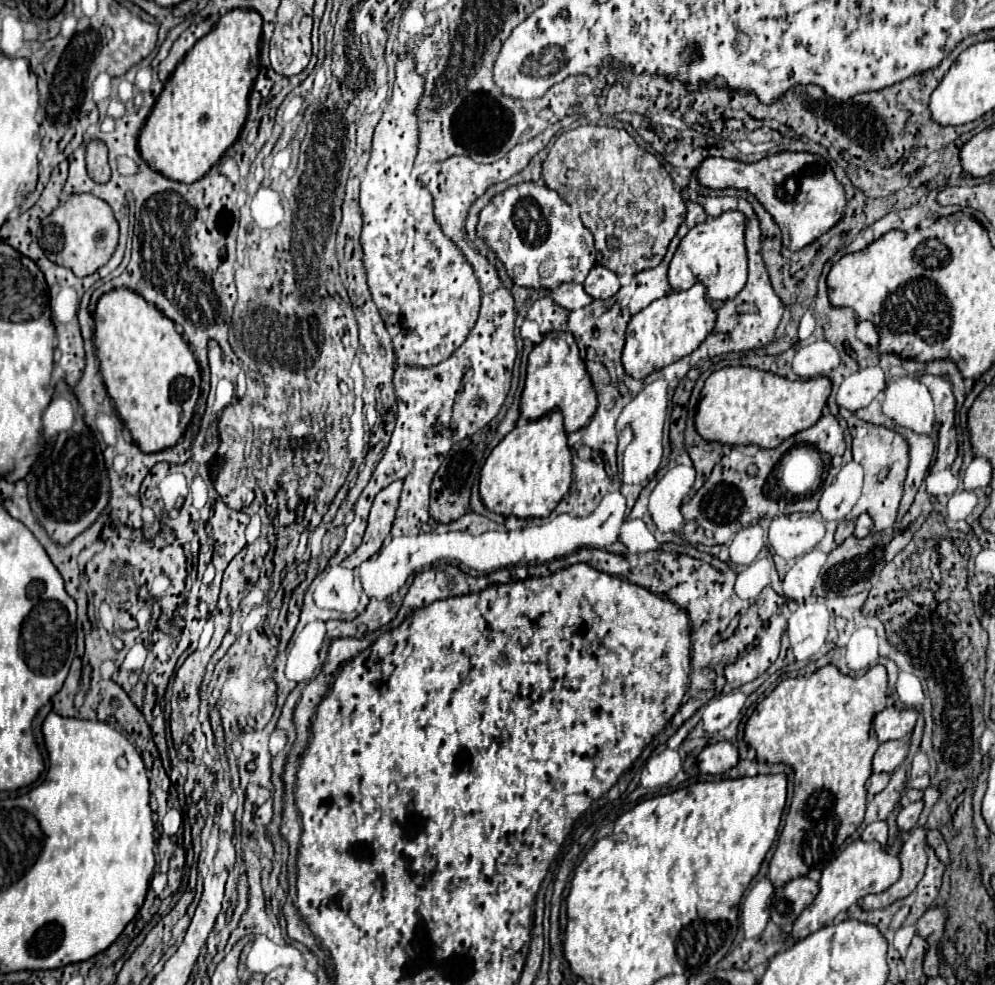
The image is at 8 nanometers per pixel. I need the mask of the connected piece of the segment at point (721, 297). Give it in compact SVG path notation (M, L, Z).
M726 211L686 233L670 261L668 283L674 291L686 291L694 283L702 283L706 287L708 301L728 301L746 285L746 261L744 215L740 211Z

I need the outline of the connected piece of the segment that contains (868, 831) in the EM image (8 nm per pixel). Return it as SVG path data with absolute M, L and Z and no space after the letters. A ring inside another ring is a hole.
M886 821L870 823L870 825L864 829L862 839L864 839L864 841L878 841L878 843L884 847L884 845L886 845L886 839L888 839L888 827L886 827Z

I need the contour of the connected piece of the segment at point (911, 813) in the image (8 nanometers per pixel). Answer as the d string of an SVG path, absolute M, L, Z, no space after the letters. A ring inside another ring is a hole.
M916 801L916 803L908 803L906 807L900 809L898 817L896 817L896 825L900 831L910 831L910 827L914 827L914 823L918 821L918 815L922 813L924 803Z

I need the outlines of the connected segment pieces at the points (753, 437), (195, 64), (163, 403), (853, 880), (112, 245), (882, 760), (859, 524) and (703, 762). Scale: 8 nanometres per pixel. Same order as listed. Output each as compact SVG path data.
M724 367L706 379L694 427L706 441L774 449L784 439L812 427L820 419L830 389L832 385L826 377L790 381L752 367Z
M234 9L222 15L212 31L186 53L166 81L138 137L140 157L150 169L180 183L194 183L220 161L246 121L250 87L258 75L260 35L262 17L256 11Z
M112 289L98 299L94 311L94 345L100 359L100 373L106 391L134 443L144 453L156 453L174 447L184 435L200 397L198 363L188 343L182 339L180 333L176 333L174 323L170 323L170 319L166 319L166 315L162 315L162 311L158 311L152 303L146 303L142 295L130 289Z
M860 839L850 843L832 863L824 867L816 899L808 905L808 909L800 913L800 917L792 923L792 929L786 935L792 941L808 937L810 933L822 929L826 923L832 923L838 917L838 913L848 911L850 905L858 903L868 893L882 893L886 887L890 887L890 883L898 881L898 875L900 875L898 857L888 855L878 843L864 843Z
M92 193L70 195L44 221L44 225L48 225L44 233L44 251L48 259L72 269L78 277L92 275L96 269L100 269L112 257L118 245L118 221L114 219L112 209L106 201L94 197Z
M886 741L878 747L872 759L874 773L892 773L908 755L908 743Z
M860 515L858 519L856 519L856 529L854 529L854 535L858 537L858 539L864 539L870 531L872 531L872 519L870 519L870 515Z
M720 741L720 743L706 745L702 749L698 769L702 773L722 775L722 773L730 771L736 763L738 763L738 749L728 741Z

